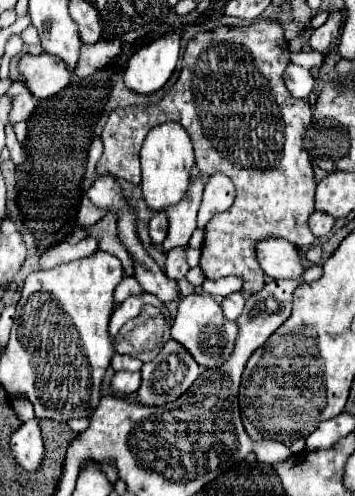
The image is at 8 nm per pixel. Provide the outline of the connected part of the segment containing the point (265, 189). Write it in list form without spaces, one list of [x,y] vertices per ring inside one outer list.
[[[254,21],[252,25],[248,27],[218,27],[214,31],[208,31],[208,33],[198,33],[190,43],[188,43],[188,51],[184,51],[184,57],[182,57],[182,71],[180,71],[180,79],[174,83],[174,89],[168,91],[164,95],[164,99],[154,105],[154,107],[146,107],[144,111],[130,111],[130,113],[124,113],[124,111],[114,111],[110,113],[108,117],[108,123],[104,125],[104,131],[102,131],[102,145],[104,145],[104,153],[102,157],[98,159],[97,171],[99,174],[111,173],[117,179],[123,178],[130,183],[140,183],[140,147],[142,147],[142,141],[146,137],[146,133],[160,125],[160,123],[166,123],[166,121],[176,121],[180,123],[192,143],[194,143],[194,155],[196,155],[196,165],[202,173],[206,175],[214,175],[214,173],[224,173],[232,179],[232,183],[236,185],[236,201],[232,205],[232,211],[224,211],[216,217],[212,217],[204,229],[204,245],[202,245],[202,255],[200,255],[200,267],[204,271],[204,275],[208,279],[220,279],[220,277],[228,277],[228,275],[238,275],[244,279],[244,293],[250,295],[250,293],[258,293],[262,287],[264,287],[264,273],[256,261],[256,253],[254,253],[254,243],[260,241],[260,239],[268,239],[268,237],[282,237],[282,239],[288,239],[292,245],[296,247],[310,247],[314,243],[314,235],[312,231],[308,229],[308,219],[310,219],[310,213],[314,211],[314,191],[316,191],[316,181],[314,181],[314,173],[312,173],[312,163],[310,163],[310,157],[308,153],[302,149],[302,137],[312,121],[312,111],[310,111],[310,99],[304,97],[304,99],[296,99],[292,97],[292,93],[288,91],[288,87],[284,85],[282,81],[282,73],[288,65],[288,55],[286,51],[280,47],[280,43],[284,41],[284,31],[280,27],[280,23],[276,21]]]

